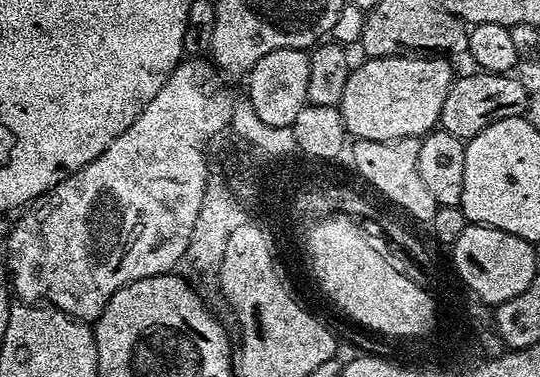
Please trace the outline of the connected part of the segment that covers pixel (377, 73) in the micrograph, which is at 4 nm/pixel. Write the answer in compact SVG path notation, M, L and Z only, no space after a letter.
M402 53L399 55L378 54L378 59L369 59L350 70L346 88L339 104L345 130L357 139L371 141L391 141L392 139L415 139L424 137L440 124L443 103L449 87L455 80L453 67L445 57L433 53Z

